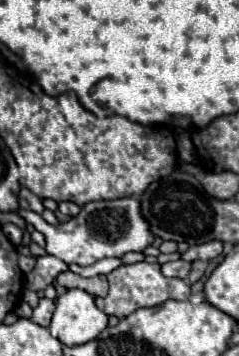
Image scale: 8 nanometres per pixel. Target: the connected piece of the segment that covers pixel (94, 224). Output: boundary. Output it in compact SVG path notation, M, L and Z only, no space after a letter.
M133 197L113 199L113 201L95 201L87 203L77 217L71 217L67 223L49 225L41 215L33 211L19 209L19 215L33 225L45 237L45 249L49 255L77 265L93 265L105 257L123 257L129 251L143 251L153 243L151 231L147 231L147 223L139 219L139 201Z

